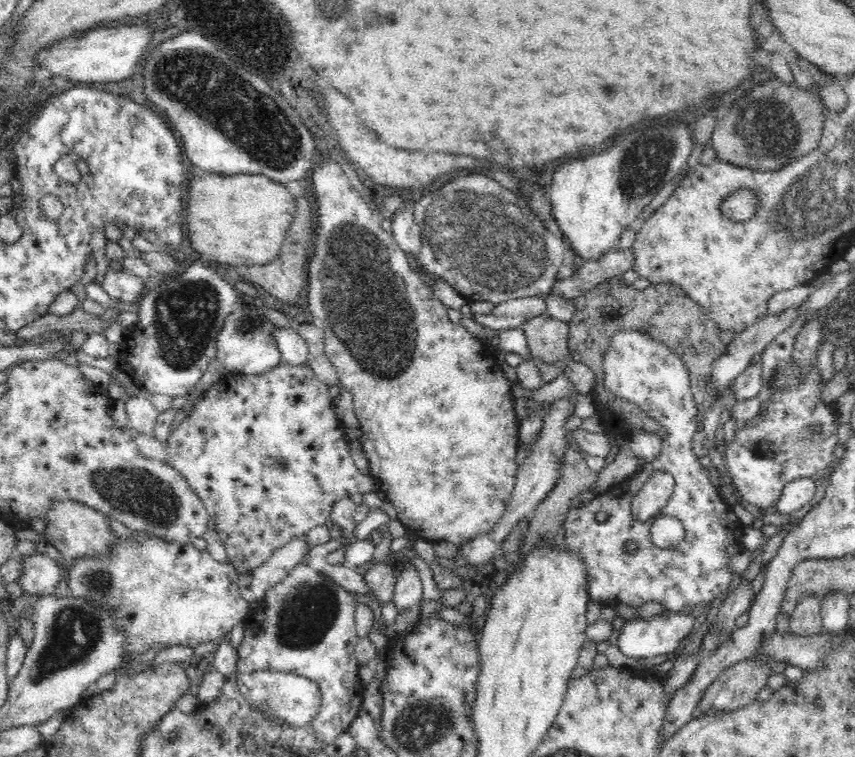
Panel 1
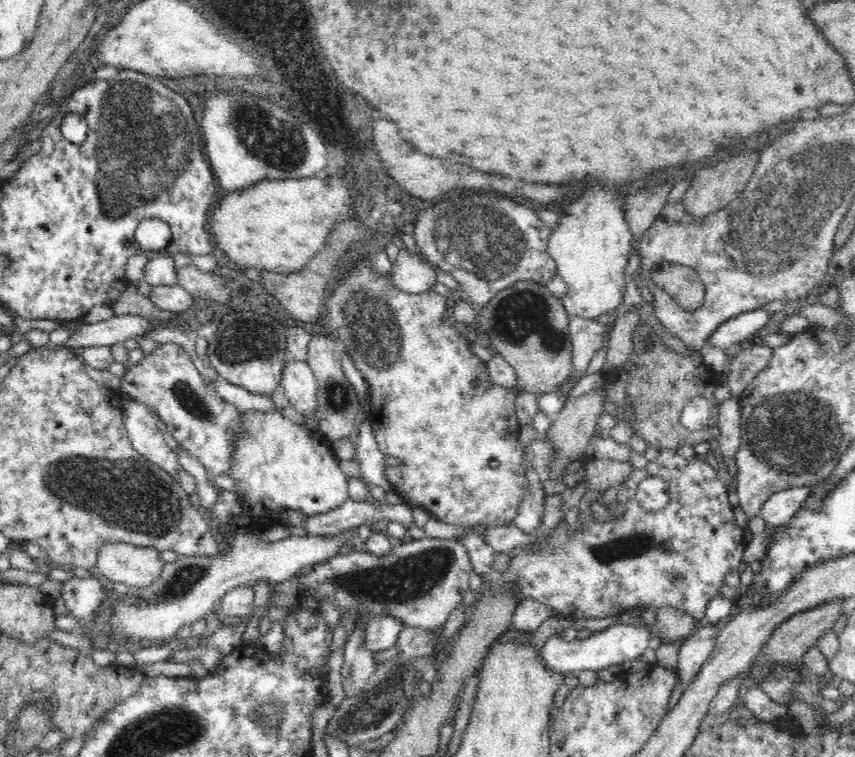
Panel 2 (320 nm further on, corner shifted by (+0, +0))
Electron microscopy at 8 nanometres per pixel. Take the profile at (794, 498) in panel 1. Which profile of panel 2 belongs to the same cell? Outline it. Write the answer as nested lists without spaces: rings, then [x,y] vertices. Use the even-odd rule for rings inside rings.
[[[807,486],[792,487],[770,495],[760,512],[760,516],[766,521],[767,528],[783,527],[790,523],[790,520],[794,518],[794,513],[798,512],[804,506],[805,500],[811,496],[811,490],[812,488]]]

